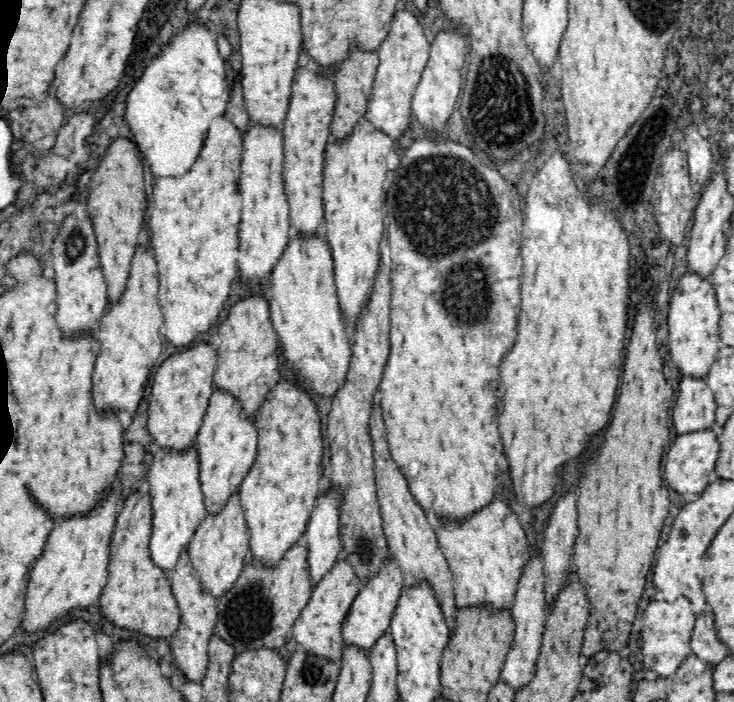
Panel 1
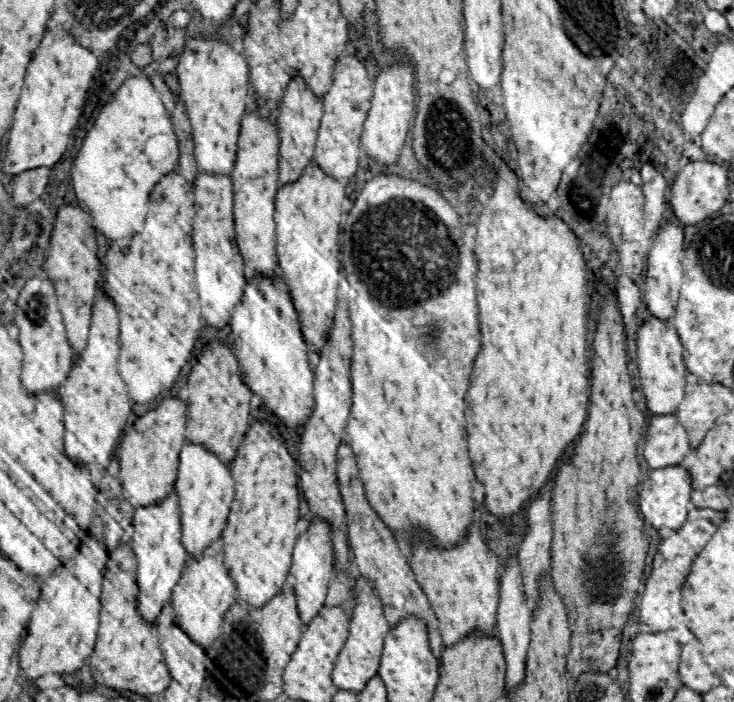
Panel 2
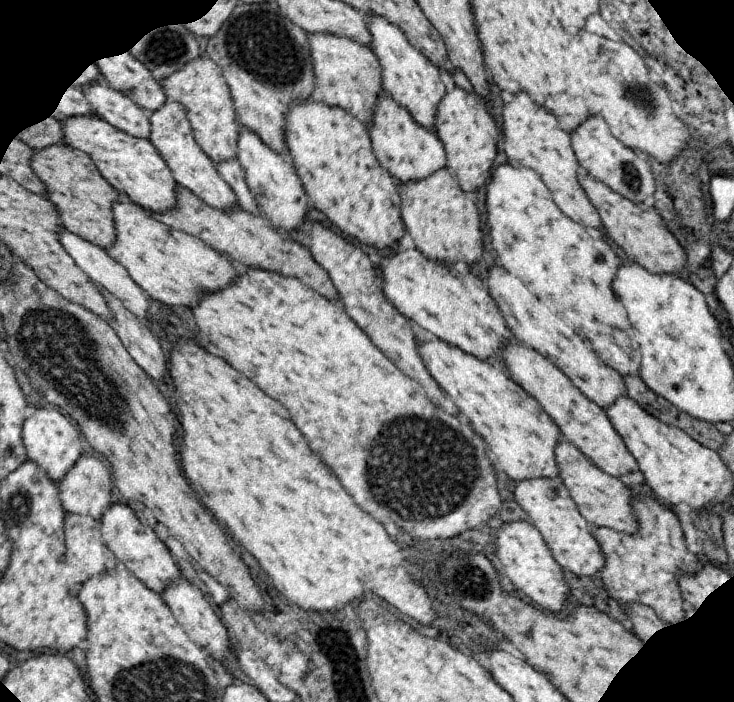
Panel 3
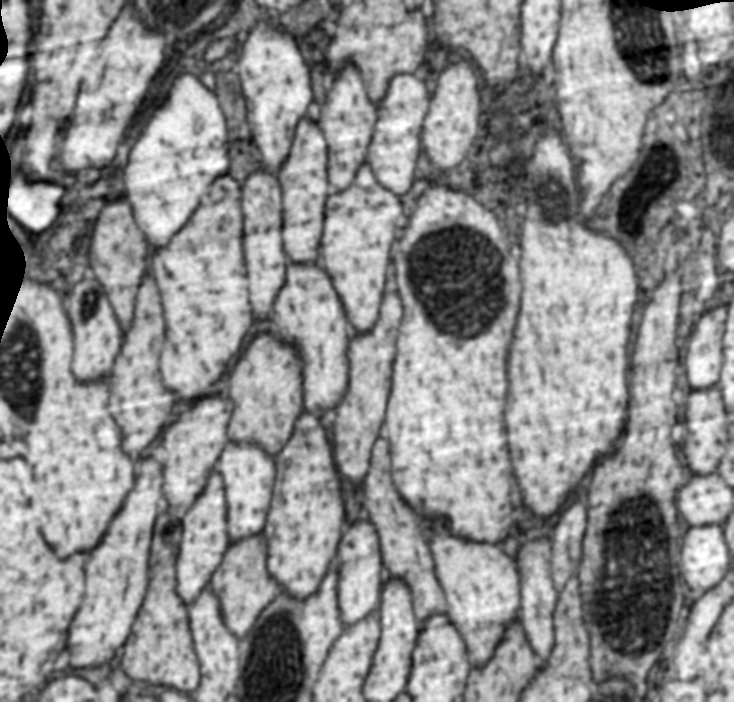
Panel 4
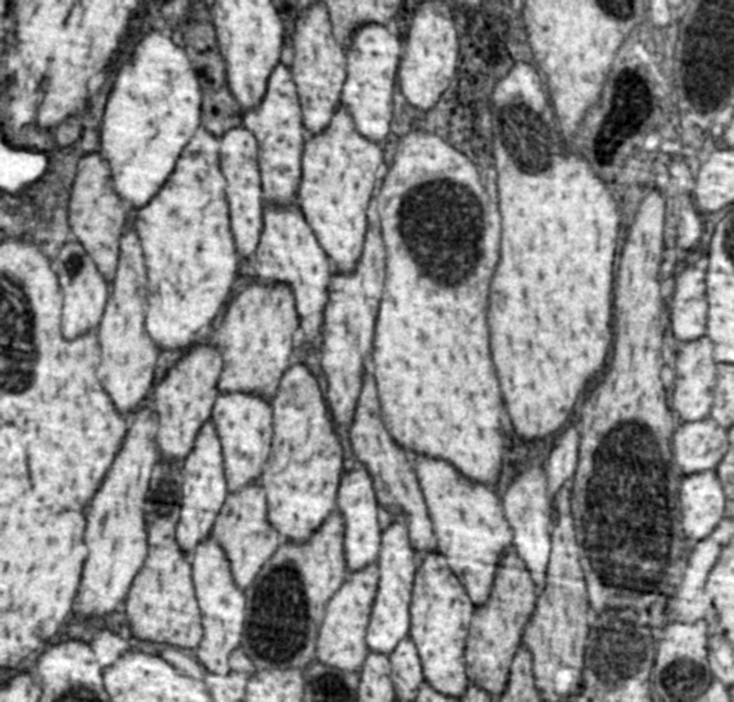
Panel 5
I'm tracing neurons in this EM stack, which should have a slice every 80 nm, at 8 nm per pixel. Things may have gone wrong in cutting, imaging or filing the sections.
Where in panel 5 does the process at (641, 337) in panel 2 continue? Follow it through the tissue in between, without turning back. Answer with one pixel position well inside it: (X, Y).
(696, 374)

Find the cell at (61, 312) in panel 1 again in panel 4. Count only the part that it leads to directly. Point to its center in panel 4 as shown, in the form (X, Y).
(99, 336)

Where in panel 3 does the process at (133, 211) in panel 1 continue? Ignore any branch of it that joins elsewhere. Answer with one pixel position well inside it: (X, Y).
(642, 236)

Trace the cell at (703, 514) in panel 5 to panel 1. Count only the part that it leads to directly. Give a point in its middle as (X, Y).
(688, 464)

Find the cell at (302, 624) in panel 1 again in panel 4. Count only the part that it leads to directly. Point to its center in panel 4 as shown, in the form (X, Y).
(340, 690)

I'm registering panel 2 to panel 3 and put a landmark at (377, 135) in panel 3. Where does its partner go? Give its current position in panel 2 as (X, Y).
(221, 508)

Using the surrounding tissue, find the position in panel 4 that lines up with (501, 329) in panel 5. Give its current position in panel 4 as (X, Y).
(515, 378)

